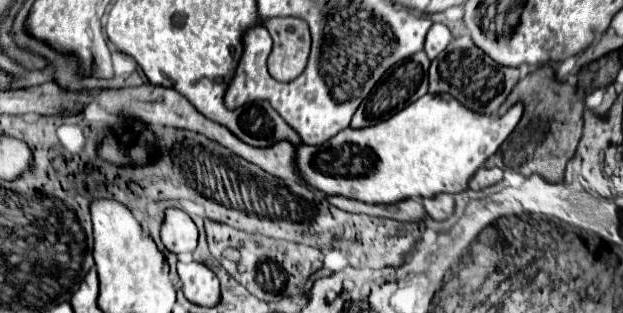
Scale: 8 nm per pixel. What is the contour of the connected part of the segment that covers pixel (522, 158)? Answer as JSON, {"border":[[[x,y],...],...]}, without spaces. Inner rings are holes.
{"border":[[[539,66],[529,76],[519,80],[497,114],[505,114],[515,102],[523,104],[523,116],[501,148],[487,160],[487,166],[499,166],[501,170],[513,170],[523,176],[539,174],[547,182],[561,182],[565,164],[575,154],[581,138],[585,102],[577,98],[575,86],[555,82],[553,68],[549,66]]]}

